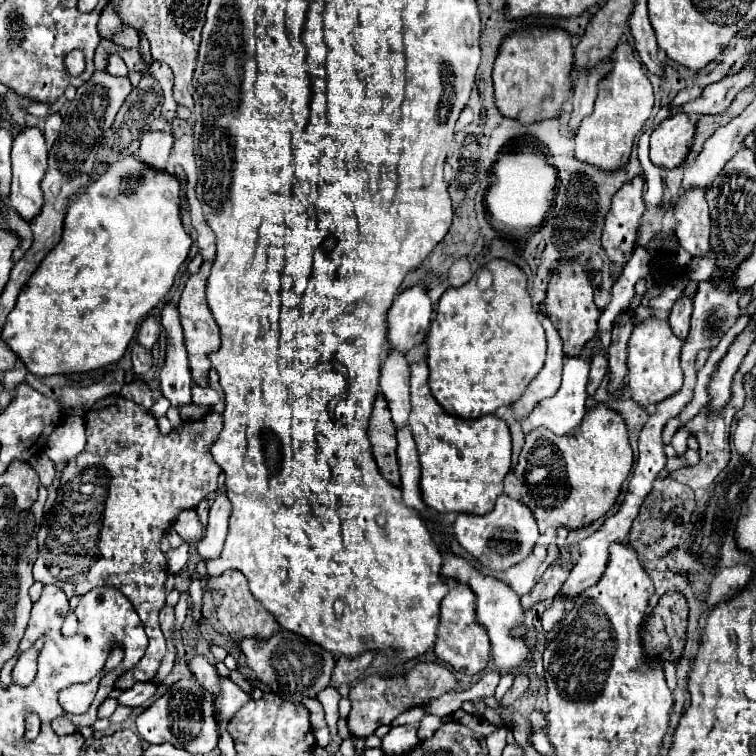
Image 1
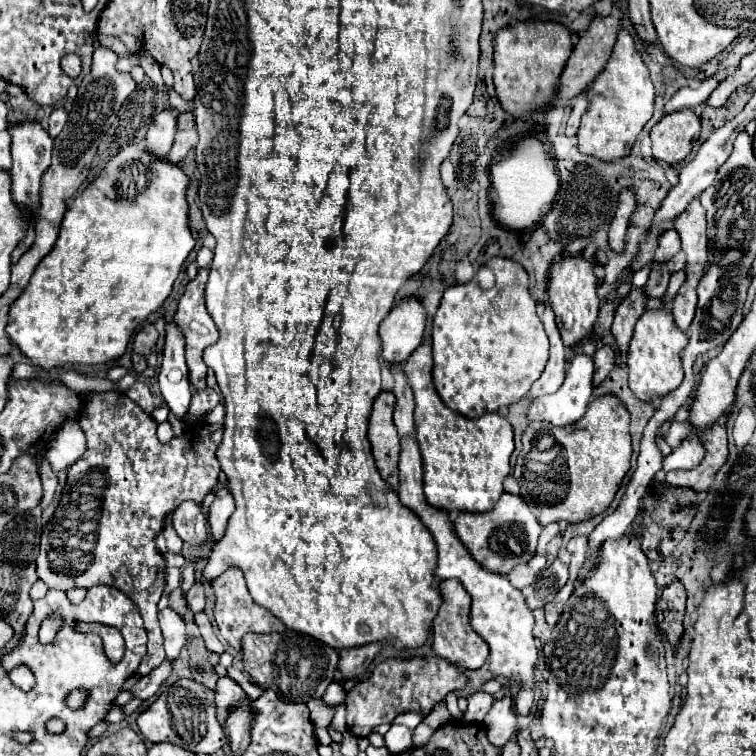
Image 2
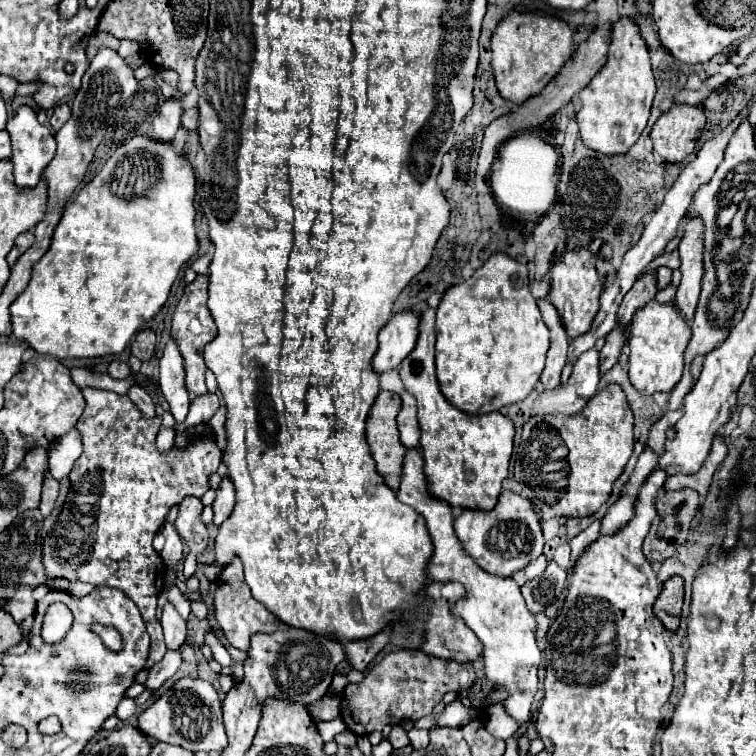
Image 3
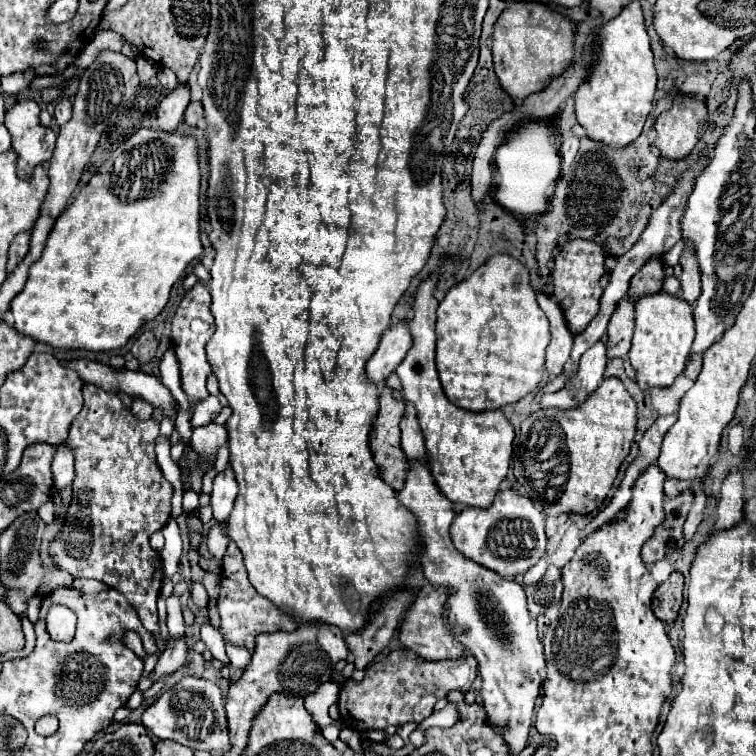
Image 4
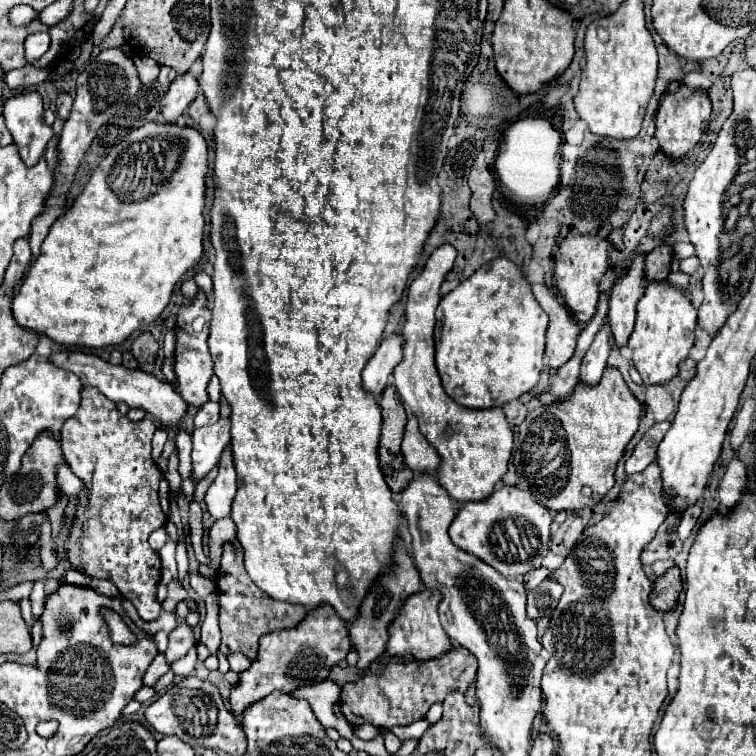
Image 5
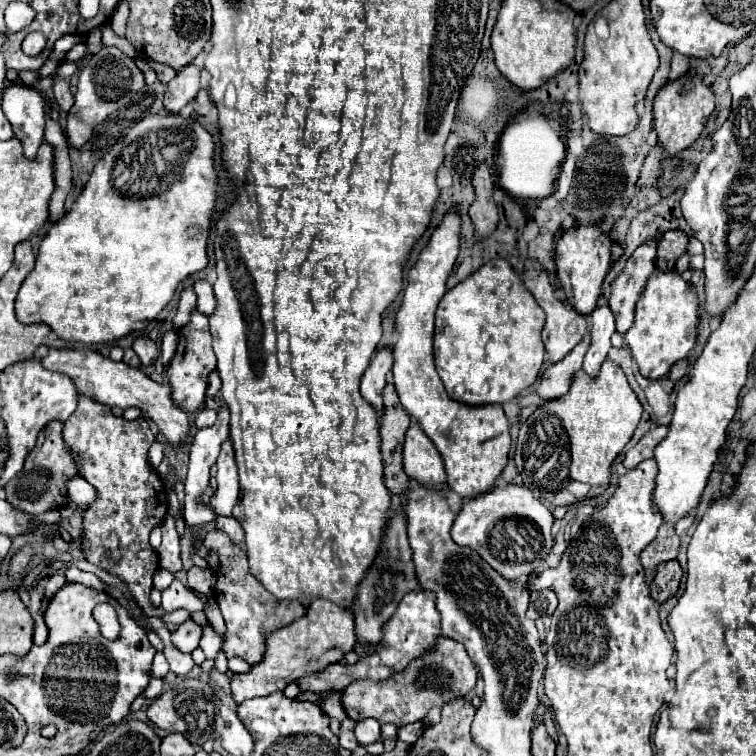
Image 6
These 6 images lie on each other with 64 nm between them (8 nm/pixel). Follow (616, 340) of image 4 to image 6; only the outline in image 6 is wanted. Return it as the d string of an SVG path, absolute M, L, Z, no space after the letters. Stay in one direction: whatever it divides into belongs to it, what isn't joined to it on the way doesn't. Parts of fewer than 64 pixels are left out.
M656 240L652 244L642 244L628 258L622 274L612 282L612 294L608 306L616 318L616 332L626 334L634 324L634 306L644 292L646 280L654 272L656 260Z

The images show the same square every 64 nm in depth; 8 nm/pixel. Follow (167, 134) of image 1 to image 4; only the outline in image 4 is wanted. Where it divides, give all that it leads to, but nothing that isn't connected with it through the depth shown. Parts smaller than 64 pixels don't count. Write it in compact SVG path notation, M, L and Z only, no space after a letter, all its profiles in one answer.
M180 84L176 90L172 90L160 102L160 108L156 112L158 130L162 130L162 132L176 132L180 120L184 118L184 110L188 106L188 100L190 100L190 88L184 88Z

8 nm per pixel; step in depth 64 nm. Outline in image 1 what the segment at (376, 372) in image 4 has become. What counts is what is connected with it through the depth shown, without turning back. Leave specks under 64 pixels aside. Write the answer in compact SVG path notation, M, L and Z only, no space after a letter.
M424 282L406 288L388 312L388 340L392 348L408 352L412 346L422 344L434 314L432 300L428 298Z

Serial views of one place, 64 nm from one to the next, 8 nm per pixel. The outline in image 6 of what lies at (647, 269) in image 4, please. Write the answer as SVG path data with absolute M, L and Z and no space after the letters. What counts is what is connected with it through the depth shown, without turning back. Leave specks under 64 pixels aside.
M672 230L662 234L662 238L658 240L658 252L656 252L656 268L666 272L674 268L674 262L686 252L686 244L688 244L688 236L680 230Z

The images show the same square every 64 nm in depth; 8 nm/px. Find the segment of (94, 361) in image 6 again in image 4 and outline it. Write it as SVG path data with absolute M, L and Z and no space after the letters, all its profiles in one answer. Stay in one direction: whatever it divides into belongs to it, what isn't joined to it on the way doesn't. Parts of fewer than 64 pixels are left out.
M76 360L76 362L68 362L68 364L64 362L64 366L74 368L84 382L92 382L104 390L110 390L110 392L124 390L130 398L142 396L154 408L160 408L164 412L176 410L168 388L164 388L160 384L160 380L152 374L144 374L140 370L132 372L126 368L124 370L112 370L112 368L102 366L98 362L86 362L86 360Z

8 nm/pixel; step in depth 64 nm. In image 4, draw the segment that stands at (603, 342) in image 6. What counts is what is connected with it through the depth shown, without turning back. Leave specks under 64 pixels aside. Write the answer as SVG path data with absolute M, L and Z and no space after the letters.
M596 342L580 358L578 372L568 382L568 386L554 394L542 394L540 406L558 408L558 410L568 410L568 408L580 406L586 400L586 396L592 394L600 386L604 368L606 368L606 346L602 342Z

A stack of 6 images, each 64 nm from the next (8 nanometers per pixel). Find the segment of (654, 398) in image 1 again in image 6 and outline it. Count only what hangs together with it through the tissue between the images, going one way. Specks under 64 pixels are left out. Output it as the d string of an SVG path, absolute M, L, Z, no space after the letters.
M652 272L644 294L636 304L636 322L626 332L624 340L638 364L638 370L648 380L660 380L670 374L674 362L688 356L696 344L698 324L698 294L694 286L684 282L678 272Z

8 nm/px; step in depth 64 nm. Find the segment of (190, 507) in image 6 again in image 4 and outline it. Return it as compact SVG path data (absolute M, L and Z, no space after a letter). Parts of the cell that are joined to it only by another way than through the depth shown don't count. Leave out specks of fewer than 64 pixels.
M208 424L208 426L200 426L194 428L190 444L192 448L200 454L200 462L208 464L208 456L214 454L218 450L220 444L226 444L226 428L218 426L218 424Z

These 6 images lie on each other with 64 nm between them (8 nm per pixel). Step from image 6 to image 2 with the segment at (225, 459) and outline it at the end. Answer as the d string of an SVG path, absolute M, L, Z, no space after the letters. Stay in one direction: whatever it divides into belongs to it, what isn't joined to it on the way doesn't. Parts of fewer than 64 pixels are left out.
M220 488L216 492L216 500L210 506L208 512L208 524L210 524L210 536L208 536L208 546L214 548L216 542L224 536L226 530L226 522L230 518L230 514L234 512L234 502L232 502L232 494L226 488Z

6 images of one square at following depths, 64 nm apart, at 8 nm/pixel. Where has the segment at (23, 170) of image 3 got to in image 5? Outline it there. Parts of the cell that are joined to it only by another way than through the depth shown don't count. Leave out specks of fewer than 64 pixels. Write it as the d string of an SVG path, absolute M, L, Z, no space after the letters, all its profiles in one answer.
M38 92L16 94L4 104L6 126L26 166L34 166L44 156L54 136L54 130L44 122L42 114L44 108Z

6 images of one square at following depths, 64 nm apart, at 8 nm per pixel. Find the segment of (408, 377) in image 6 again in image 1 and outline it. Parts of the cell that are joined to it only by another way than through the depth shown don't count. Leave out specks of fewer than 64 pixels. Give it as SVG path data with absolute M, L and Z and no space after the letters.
M426 360L416 364L412 362L412 376L410 376L410 402L412 412L408 418L408 426L418 446L420 456L420 494L428 508L434 508L440 514L458 512L458 514L488 514L494 508L496 498L502 494L502 480L510 470L510 430L504 420L496 418L494 414L480 416L476 420L460 420L456 416L448 416L442 412L440 404L436 404L434 396L428 388L428 366Z

